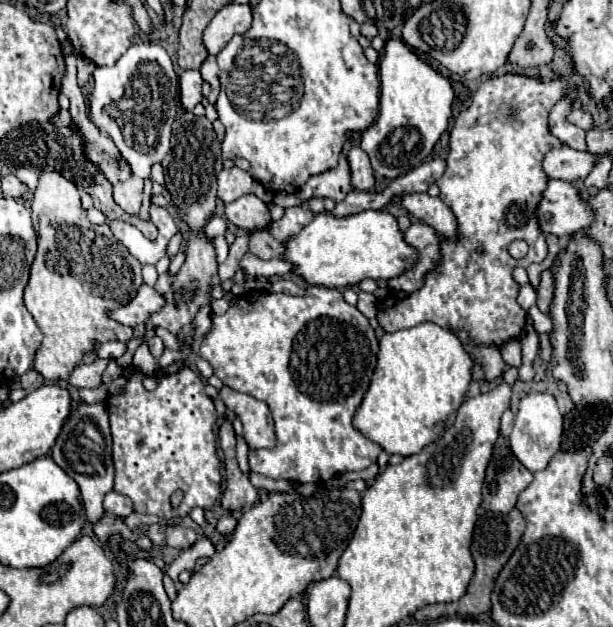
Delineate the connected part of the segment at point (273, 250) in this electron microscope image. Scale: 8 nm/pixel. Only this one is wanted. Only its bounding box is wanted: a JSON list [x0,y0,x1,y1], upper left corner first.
[249,230,285,260]

